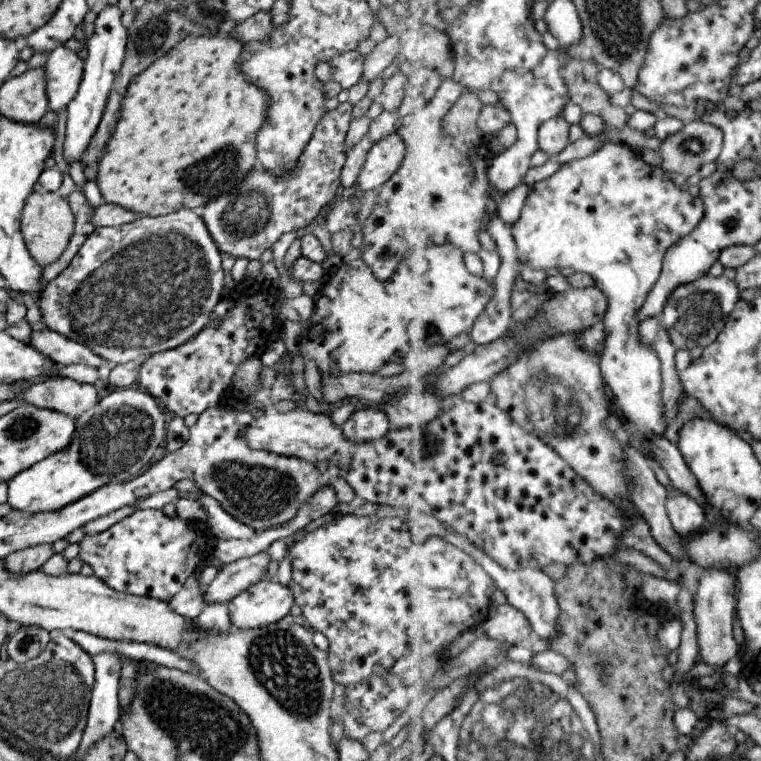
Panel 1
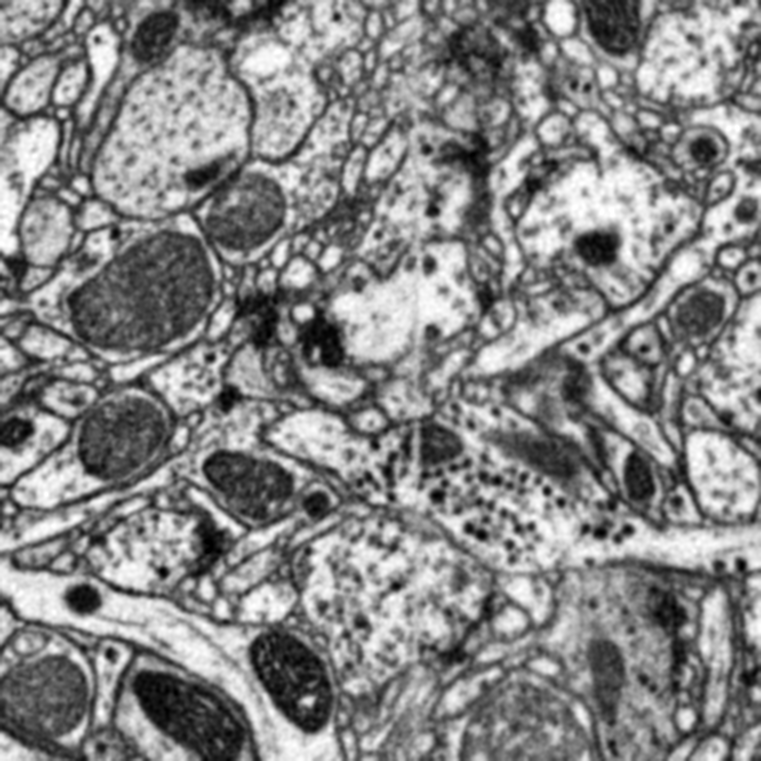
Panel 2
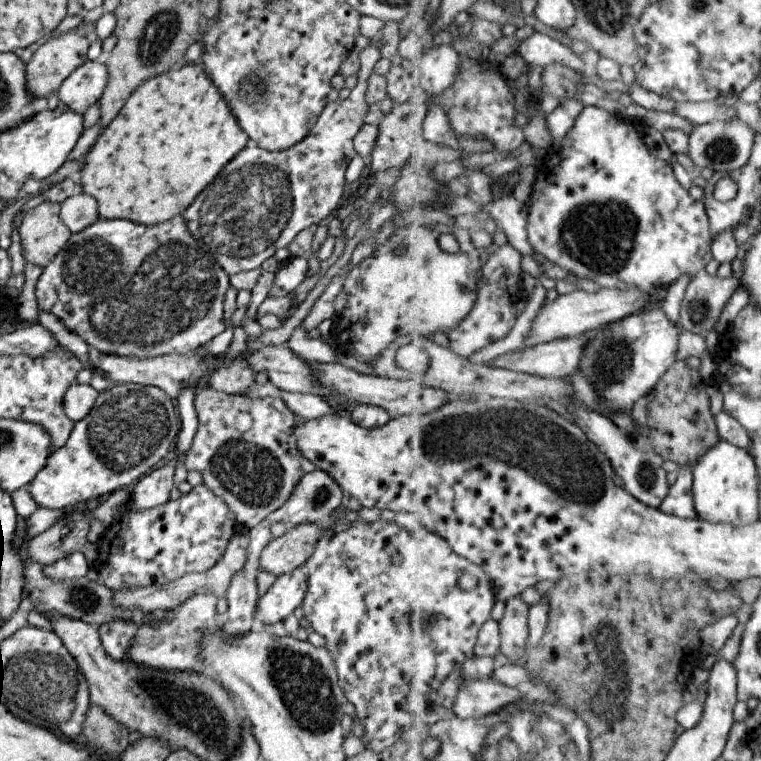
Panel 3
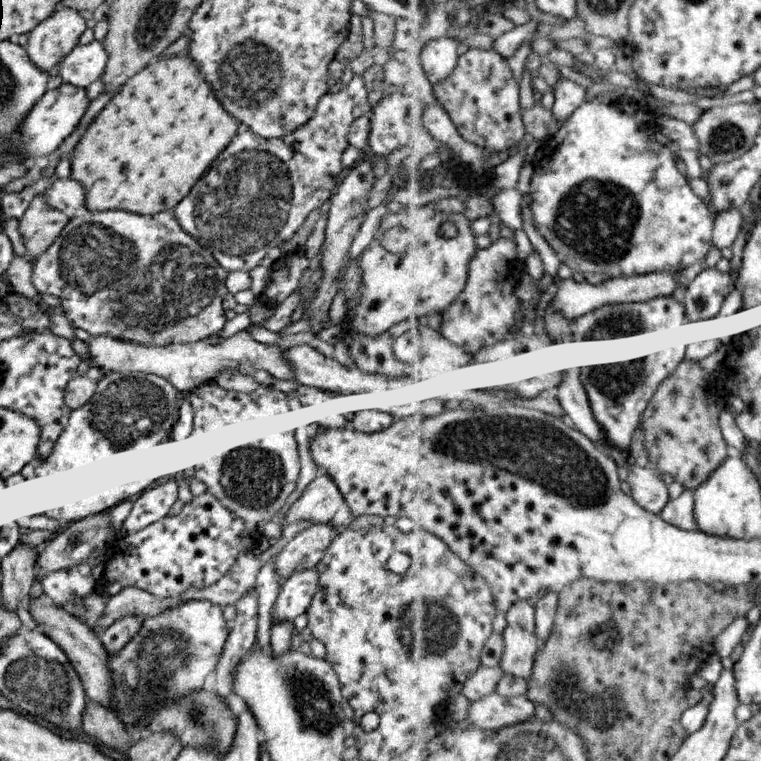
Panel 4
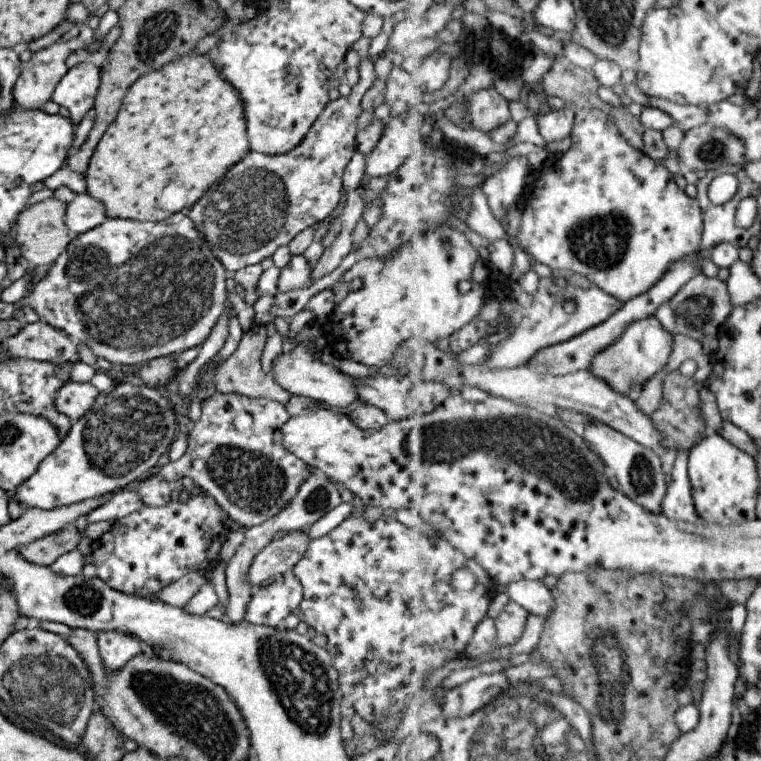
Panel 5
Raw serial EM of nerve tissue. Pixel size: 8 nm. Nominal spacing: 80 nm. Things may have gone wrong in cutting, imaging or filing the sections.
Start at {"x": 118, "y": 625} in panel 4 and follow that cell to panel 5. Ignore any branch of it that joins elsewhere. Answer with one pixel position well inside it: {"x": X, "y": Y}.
{"x": 114, "y": 648}

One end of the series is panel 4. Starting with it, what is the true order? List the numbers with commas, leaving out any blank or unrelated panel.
4, 3, 5, 2, 1

